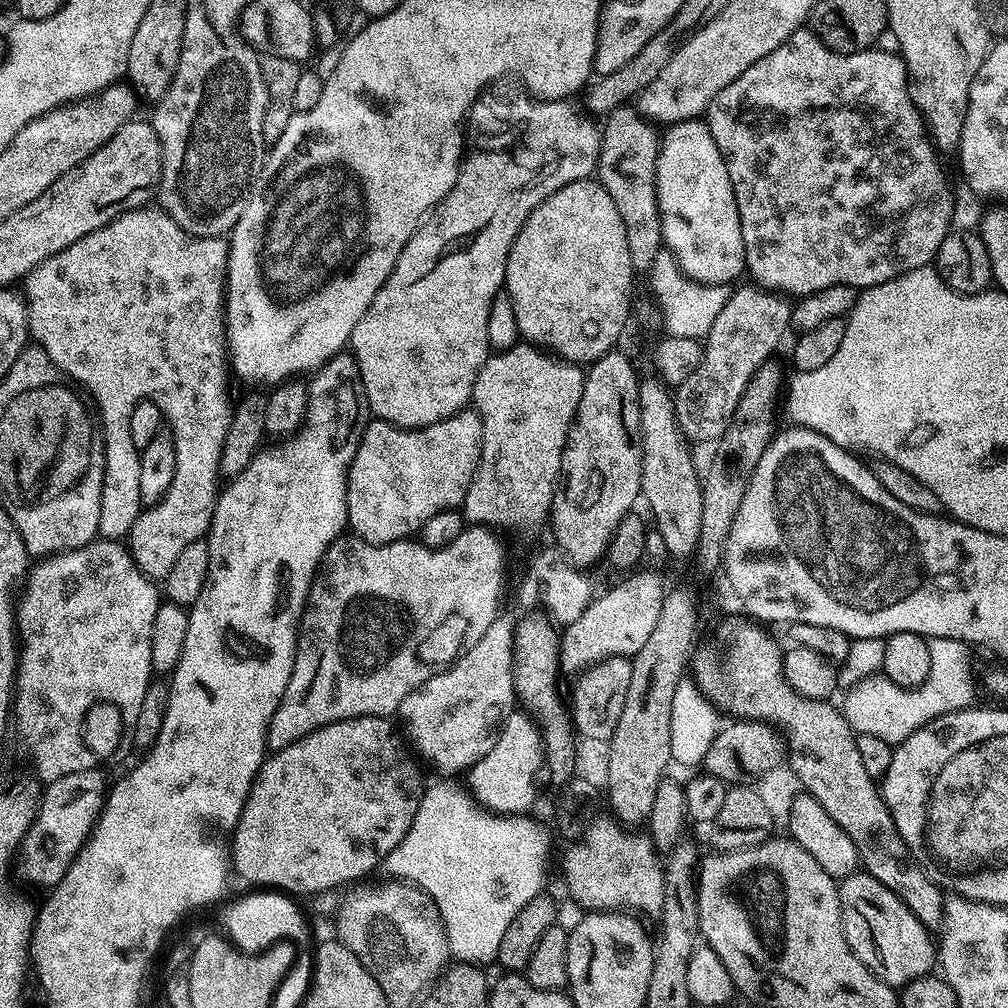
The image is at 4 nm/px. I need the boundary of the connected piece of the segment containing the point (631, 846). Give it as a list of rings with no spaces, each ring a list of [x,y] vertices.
[[[610,818],[610,820],[596,820],[587,825],[584,829],[584,837],[581,838],[577,844],[572,844],[564,852],[564,884],[568,887],[568,892],[572,895],[572,900],[576,904],[581,904],[584,910],[633,910],[635,913],[641,914],[645,912],[646,915],[652,918],[659,917],[660,911],[663,909],[663,894],[664,894],[664,871],[665,865],[662,863],[661,857],[658,855],[657,848],[652,843],[652,838],[648,834],[643,836],[632,837],[629,830],[620,820]]]

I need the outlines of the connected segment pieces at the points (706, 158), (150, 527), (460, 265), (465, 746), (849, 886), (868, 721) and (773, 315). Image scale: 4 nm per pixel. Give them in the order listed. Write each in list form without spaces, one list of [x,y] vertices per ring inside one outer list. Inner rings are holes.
[[[703,119],[683,120],[671,125],[663,133],[660,141],[660,153],[656,159],[656,202],[660,211],[660,233],[664,235],[663,247],[672,253],[676,259],[676,265],[684,272],[689,280],[697,280],[699,284],[727,284],[731,285],[741,275],[745,275],[744,267],[744,243],[742,242],[742,230],[738,218],[738,202],[734,198],[734,186],[730,186],[730,174],[726,170],[726,162],[714,142],[714,134],[710,134],[707,123]]]
[[[145,206],[134,208],[131,212],[124,212],[106,226],[78,238],[78,242],[66,246],[66,250],[46,258],[41,264],[36,265],[22,281],[24,296],[28,299],[26,319],[31,339],[47,354],[49,360],[64,373],[69,381],[75,382],[89,397],[92,395],[96,399],[97,405],[95,404],[95,407],[98,409],[98,423],[102,429],[102,443],[104,445],[104,481],[102,482],[102,502],[98,510],[98,533],[103,539],[119,541],[124,538],[120,536],[126,535],[133,527],[130,551],[138,567],[149,578],[167,576],[170,558],[175,558],[182,550],[186,550],[186,546],[190,546],[190,542],[205,539],[208,530],[206,525],[200,524],[200,520],[196,520],[195,514],[188,512],[188,508],[182,507],[186,503],[184,501],[184,490],[222,490],[220,459],[222,458],[223,443],[226,442],[227,430],[230,429],[234,400],[228,397],[230,356],[226,351],[226,336],[223,323],[221,321],[218,323],[216,318],[216,302],[220,301],[221,303],[224,298],[229,247],[230,244],[227,239],[219,236],[198,237],[190,234],[189,229],[178,226],[178,222],[174,222],[174,218],[170,218],[163,208]],[[143,400],[154,402],[158,406],[158,410],[162,410],[167,431],[170,433],[176,447],[176,461],[180,463],[180,472],[184,472],[184,485],[179,487],[177,484],[170,482],[170,490],[166,497],[167,502],[161,502],[144,510],[144,513],[140,516],[140,521],[136,524],[136,515],[142,511],[140,491],[138,490],[140,449],[136,448],[133,440],[130,439],[130,414],[134,414],[134,406],[138,406]]]
[[[481,94],[474,101],[466,121],[466,136],[470,143],[466,148],[467,155],[461,159],[460,173],[456,176],[455,186],[450,190],[450,194],[446,194],[446,198],[432,209],[427,219],[416,229],[416,233],[409,236],[402,254],[398,254],[398,262],[394,262],[394,270],[390,274],[390,278],[386,278],[386,282],[380,287],[378,294],[374,294],[374,302],[370,302],[370,310],[366,310],[366,314],[362,314],[362,322],[358,322],[358,326],[354,326],[354,334],[350,341],[350,354],[355,358],[360,371],[364,396],[368,399],[368,411],[375,419],[384,420],[387,424],[394,425],[395,428],[409,430],[428,428],[469,407],[474,382],[490,355],[486,338],[486,318],[490,318],[490,306],[496,295],[503,289],[506,258],[510,254],[510,246],[514,246],[514,238],[518,238],[518,230],[522,230],[528,215],[547,196],[562,190],[562,186],[566,186],[570,182],[589,179],[596,171],[596,159],[600,153],[601,129],[597,125],[595,128],[591,124],[593,121],[587,115],[579,116],[571,108],[571,103],[563,100],[539,100],[531,95],[528,96],[512,96],[509,100],[496,100],[493,102],[492,108],[488,108],[487,95]]]
[[[504,614],[497,615],[496,620],[490,622],[490,630],[486,630],[486,634],[478,638],[478,642],[467,645],[456,657],[456,662],[451,668],[431,676],[426,683],[418,686],[418,690],[406,694],[402,702],[398,720],[401,720],[399,723],[402,725],[407,743],[415,749],[425,765],[433,764],[444,775],[441,777],[456,778],[459,772],[467,773],[479,760],[486,758],[486,754],[494,750],[500,737],[500,730],[508,721],[508,716],[517,707],[516,687],[512,684],[513,631],[513,621],[511,619],[508,621]]]
[[[857,870],[839,881],[838,887],[846,942],[877,978],[886,984],[903,986],[933,971],[938,960],[933,933],[878,878]]]
[[[869,678],[847,691],[842,711],[848,724],[857,735],[870,734],[882,738],[887,744],[898,746],[928,721],[928,688],[919,685],[908,689],[883,678]]]
[[[759,286],[740,288],[731,293],[715,309],[716,317],[708,328],[708,337],[702,340],[702,355],[694,374],[686,378],[674,388],[674,403],[676,405],[676,421],[680,423],[685,437],[696,435],[700,440],[719,441],[724,431],[728,429],[728,421],[732,419],[734,410],[750,382],[750,378],[763,364],[773,359],[772,351],[780,344],[784,331],[789,331],[792,322],[792,304],[783,295],[769,292]]]

